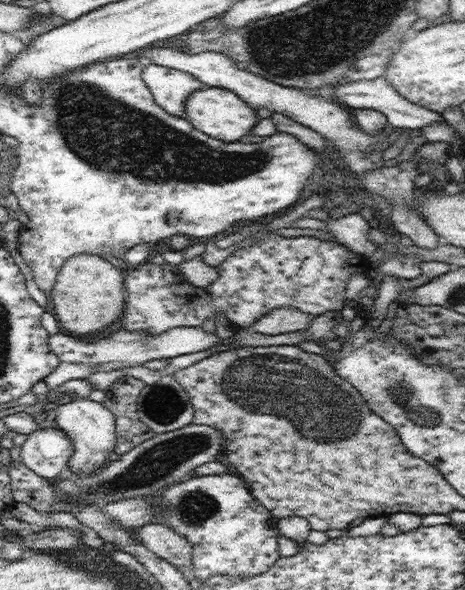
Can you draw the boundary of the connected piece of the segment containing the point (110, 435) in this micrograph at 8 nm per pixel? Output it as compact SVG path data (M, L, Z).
M77 396L71 402L57 405L55 411L56 427L64 431L74 445L75 451L68 461L68 469L72 469L77 477L85 477L93 475L110 462L106 457L114 450L116 444L115 416L103 403Z

